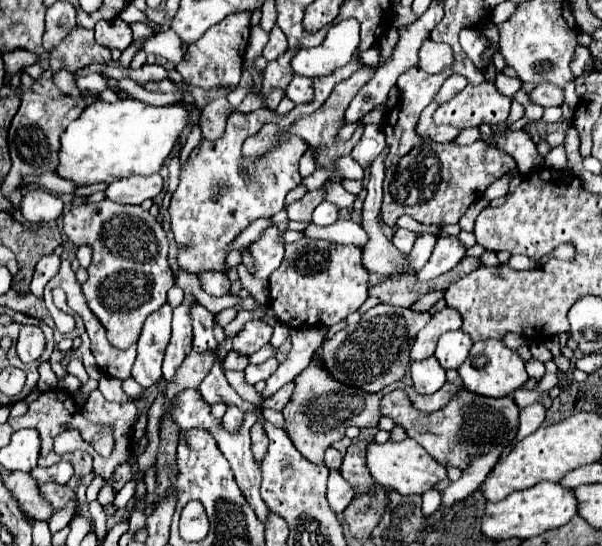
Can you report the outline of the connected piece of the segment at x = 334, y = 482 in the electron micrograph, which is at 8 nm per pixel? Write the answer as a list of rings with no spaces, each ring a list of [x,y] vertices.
[[[330,469],[330,477],[328,477],[328,491],[326,491],[326,499],[332,507],[332,511],[336,515],[340,515],[344,511],[344,507],[348,507],[348,503],[352,501],[354,491],[352,487],[344,481],[344,477],[340,475],[338,469]]]

